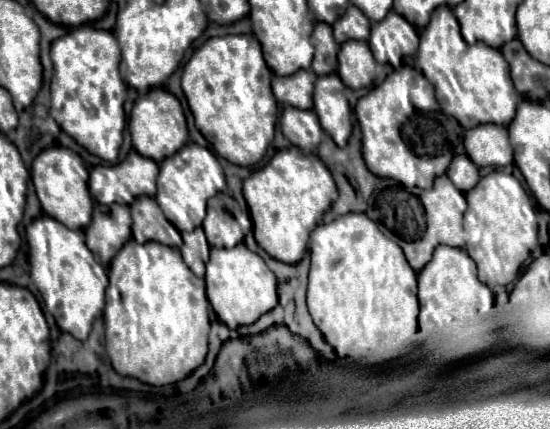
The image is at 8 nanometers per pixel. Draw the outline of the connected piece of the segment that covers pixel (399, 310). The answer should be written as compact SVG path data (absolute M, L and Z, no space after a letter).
M346 213L338 219L334 219L332 223L318 223L316 229L310 233L310 277L308 277L308 311L312 315L314 325L320 329L320 333L324 335L324 339L328 341L328 345L334 347L334 351L338 353L338 357L352 357L352 359L362 359L368 357L372 351L376 351L378 347L404 347L404 343L408 343L408 339L414 337L414 333L418 331L418 299L416 299L416 273L414 269L408 265L402 249L390 241L386 235L382 235L379 227L368 215L364 213Z

